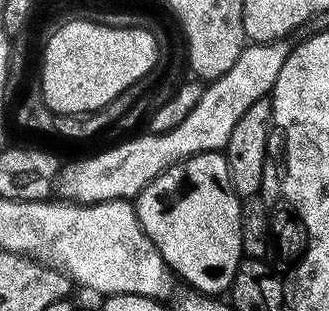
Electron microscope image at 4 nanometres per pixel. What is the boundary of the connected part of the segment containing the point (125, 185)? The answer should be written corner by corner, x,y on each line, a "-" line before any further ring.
278,39
272,43
251,43
244,46
242,53
233,61
233,69
225,73
220,79
212,79
204,86
201,101
197,101
197,109
177,125
177,129
169,129
163,135
153,135
144,133
136,139
127,139
124,143
119,143
116,147
111,147
108,151
99,151
96,155
91,155
88,159
75,159
72,163
64,162
59,168
57,180
58,194
63,195
64,200
72,203
104,203
114,199
134,200
145,189
145,185
152,183
165,169
169,169
173,164
179,163
182,159
188,159
194,155
200,155
206,151
222,152
229,141
229,133
233,133
233,125
237,125
238,119
243,116
253,105
253,101
266,99
270,96
275,87
277,76
281,74
281,65
291,55
292,44
287,39

